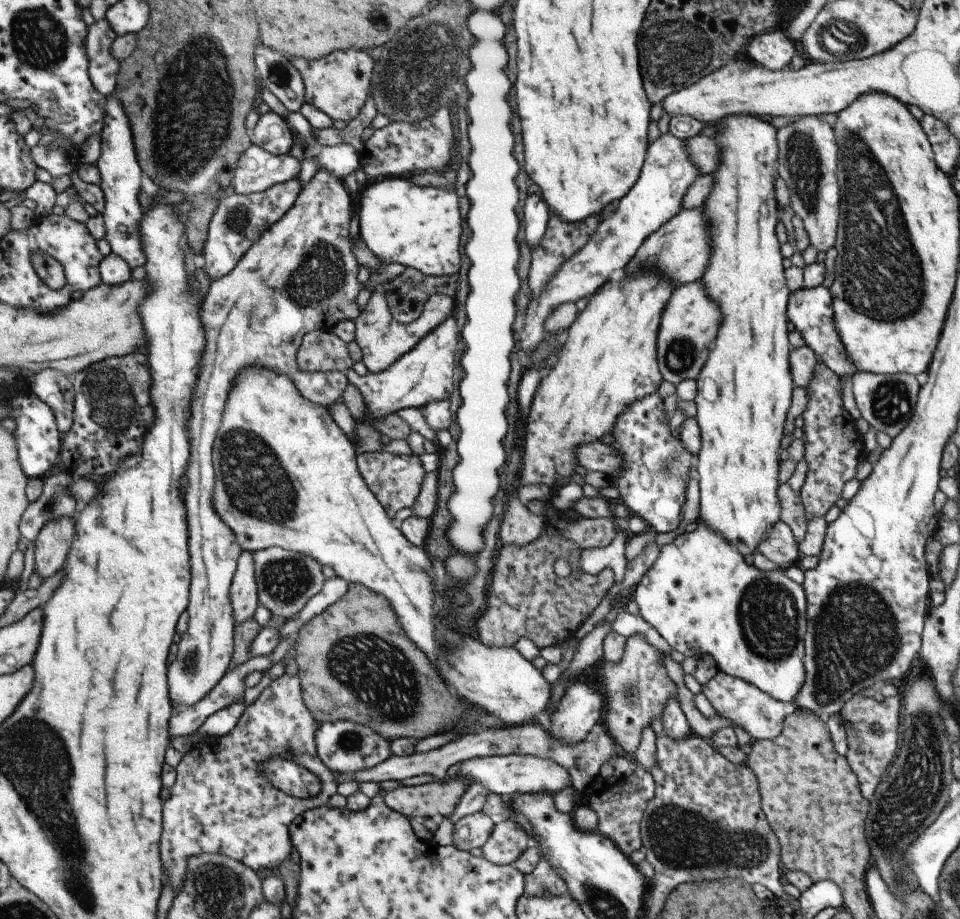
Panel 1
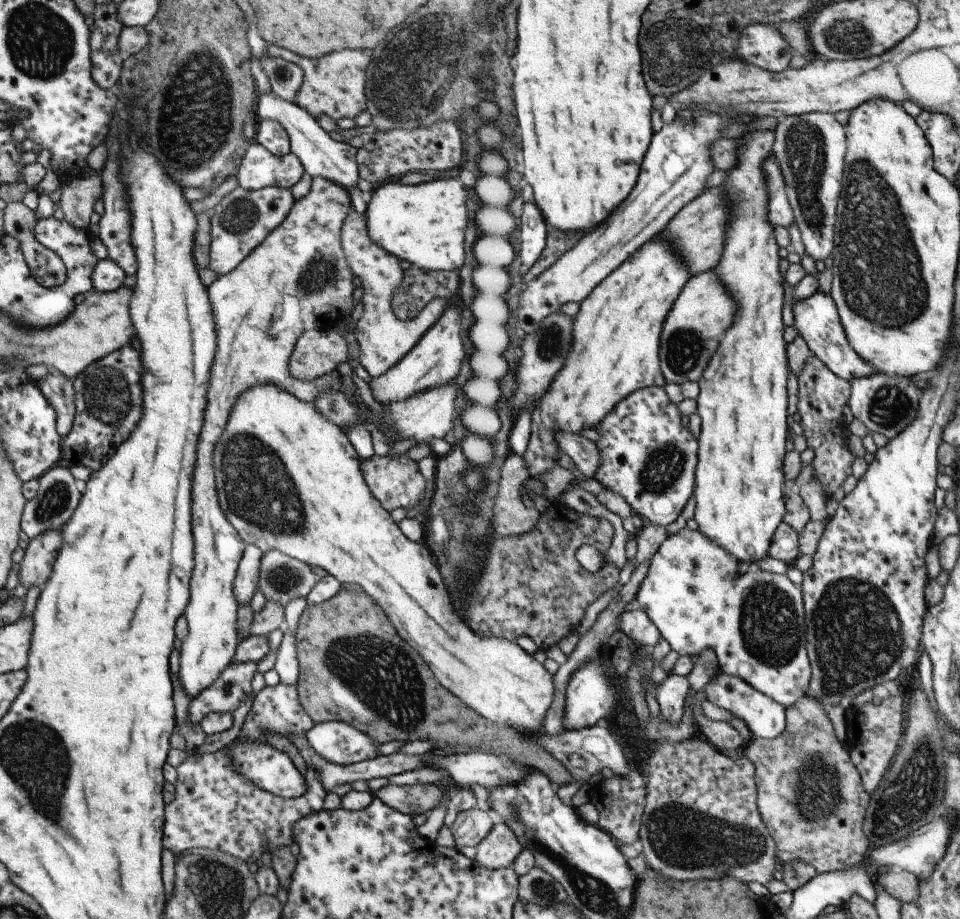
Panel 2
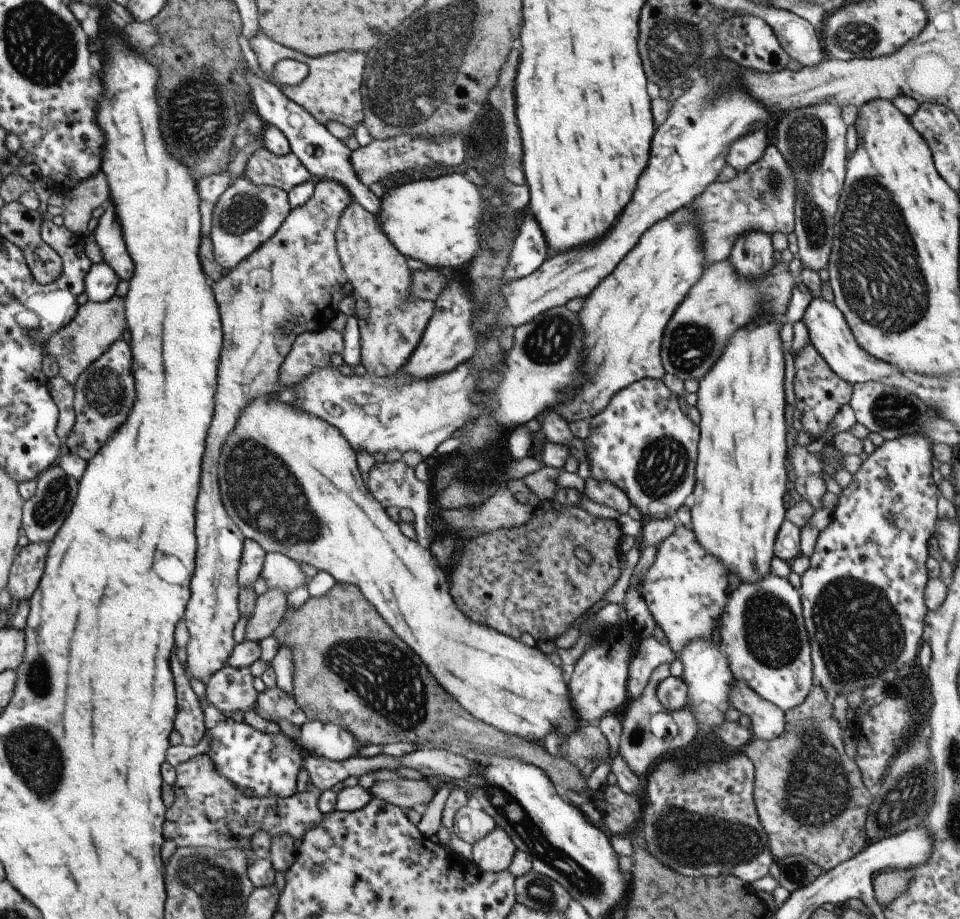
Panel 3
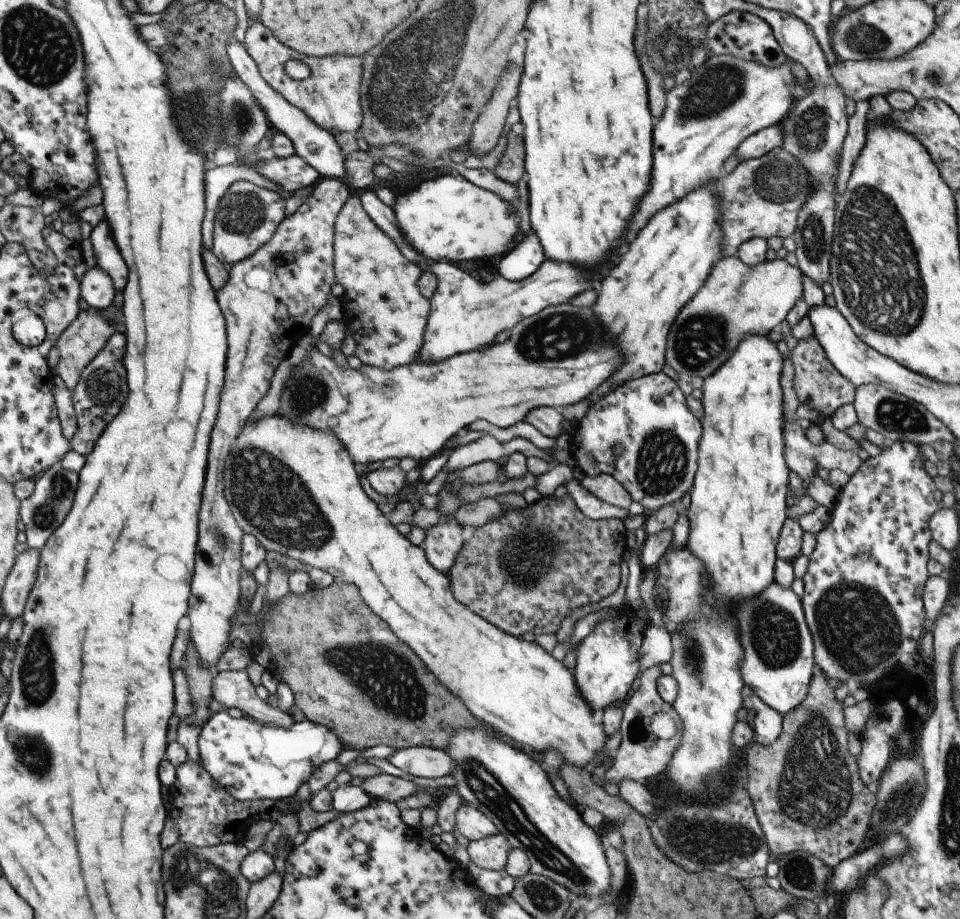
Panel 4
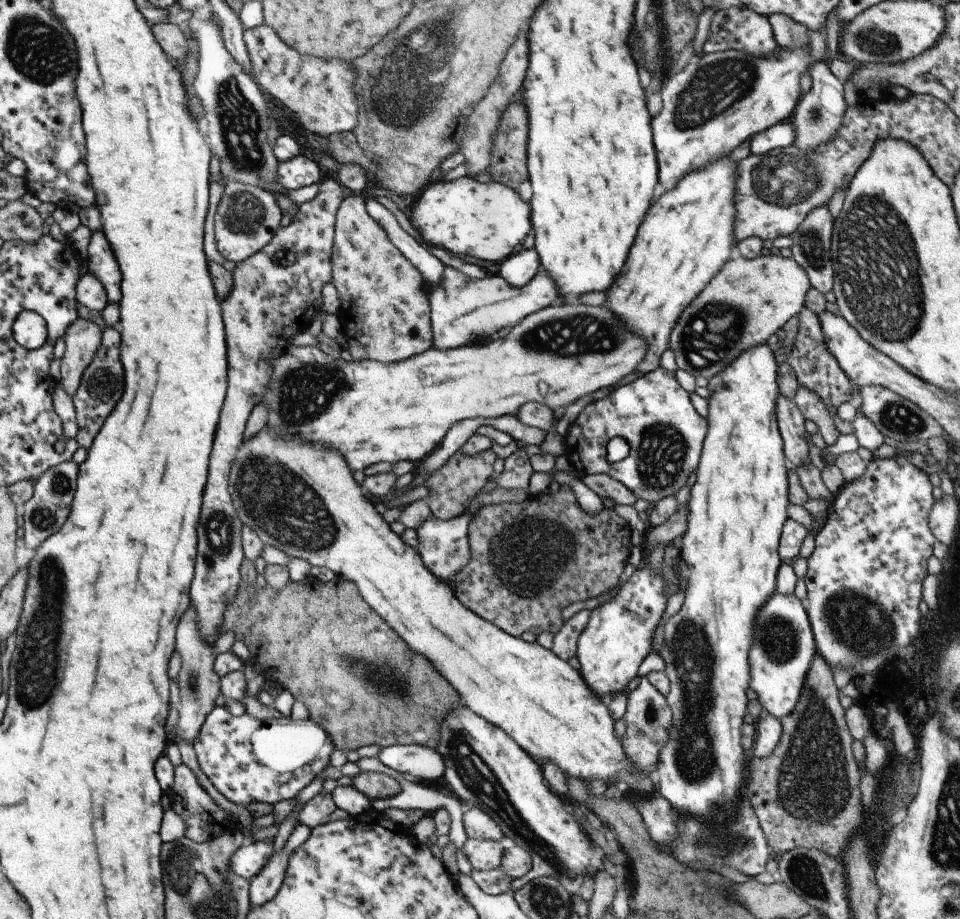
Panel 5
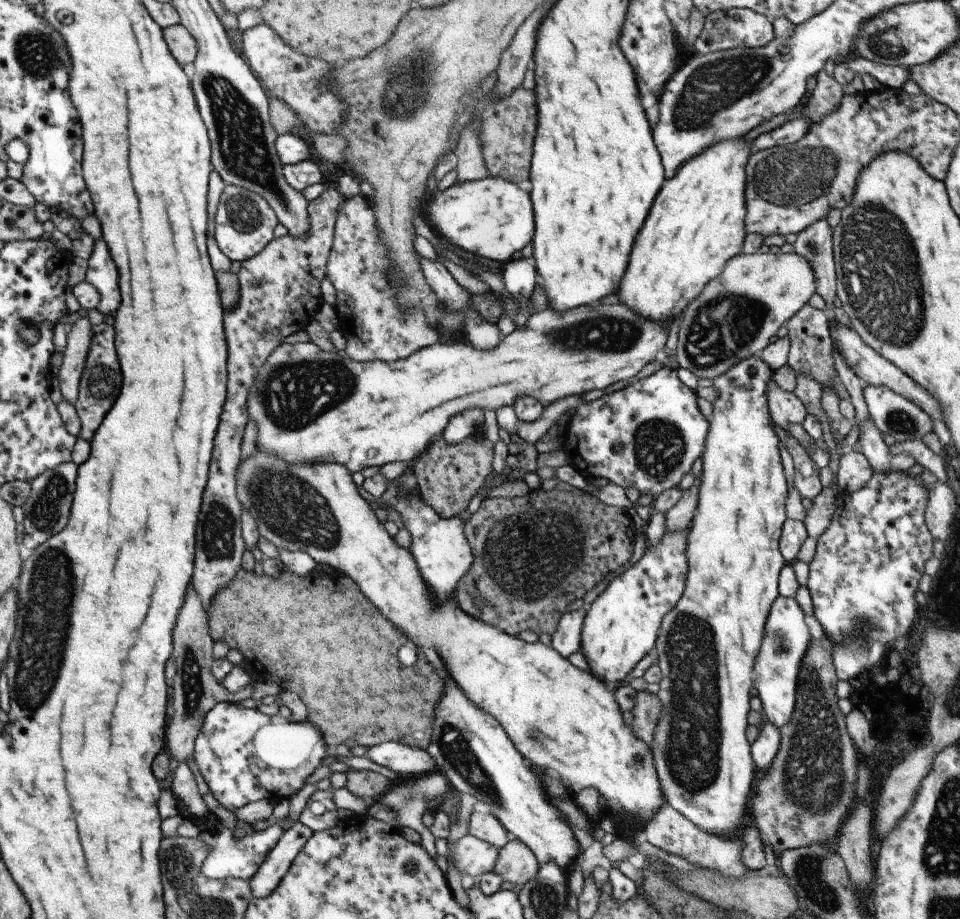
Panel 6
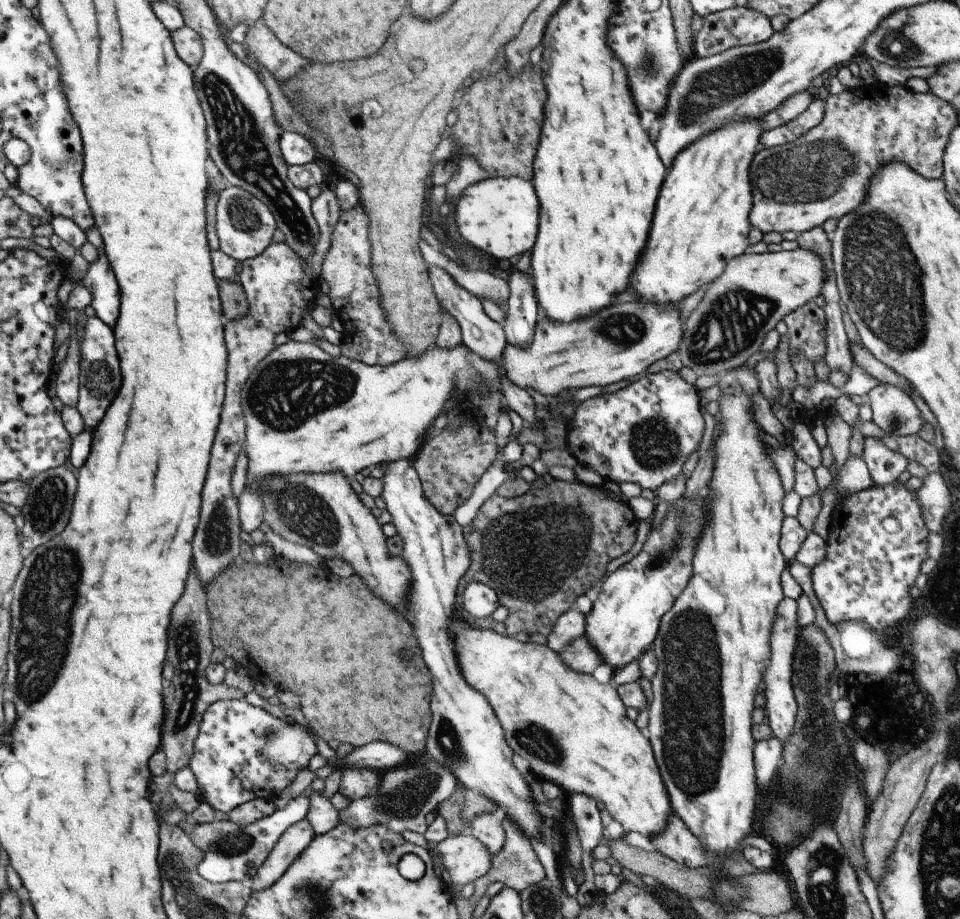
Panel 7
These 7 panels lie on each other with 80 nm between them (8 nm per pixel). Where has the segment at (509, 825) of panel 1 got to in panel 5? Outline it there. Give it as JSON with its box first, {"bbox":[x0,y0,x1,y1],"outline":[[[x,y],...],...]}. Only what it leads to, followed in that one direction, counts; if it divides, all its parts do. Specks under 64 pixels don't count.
{"bbox":[461,839,503,871],"outline":[[[469,839],[463,843],[461,851],[471,866],[471,870],[485,871],[499,867],[503,848],[493,840]]]}

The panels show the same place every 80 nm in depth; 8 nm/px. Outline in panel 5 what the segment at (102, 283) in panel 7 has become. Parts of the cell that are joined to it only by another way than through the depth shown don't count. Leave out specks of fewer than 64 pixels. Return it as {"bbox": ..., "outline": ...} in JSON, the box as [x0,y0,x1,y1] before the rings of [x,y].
{"bbox":[88,230,123,302],"outline":[[[98,230],[92,233],[92,239],[88,246],[88,270],[97,276],[101,282],[107,284],[111,302],[121,302],[121,282],[123,274],[117,262],[117,256],[113,254],[113,248],[105,236],[105,232]]]}

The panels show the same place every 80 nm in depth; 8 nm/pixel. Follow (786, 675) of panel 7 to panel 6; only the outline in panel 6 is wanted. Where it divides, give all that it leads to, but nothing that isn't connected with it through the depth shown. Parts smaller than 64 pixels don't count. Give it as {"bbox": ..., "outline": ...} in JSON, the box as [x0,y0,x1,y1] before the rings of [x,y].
{"bbox":[753,595,812,730],"outline":[[[778,595],[770,605],[763,628],[762,644],[755,654],[753,687],[762,705],[763,721],[771,722],[777,730],[789,724],[794,712],[794,699],[797,689],[798,671],[801,660],[812,642],[808,618],[793,597]]]}

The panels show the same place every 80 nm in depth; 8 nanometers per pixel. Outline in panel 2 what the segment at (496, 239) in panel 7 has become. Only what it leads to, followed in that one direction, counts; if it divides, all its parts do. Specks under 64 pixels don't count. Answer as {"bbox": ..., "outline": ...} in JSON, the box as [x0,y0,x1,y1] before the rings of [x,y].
{"bbox":[364,178,467,272],"outline":[[[457,178],[432,180],[418,185],[403,185],[388,181],[381,185],[374,185],[371,192],[366,195],[364,221],[369,240],[387,254],[395,256],[399,262],[405,260],[424,271],[443,272],[461,268],[463,230],[467,226],[467,210],[465,210],[465,189]]]}

